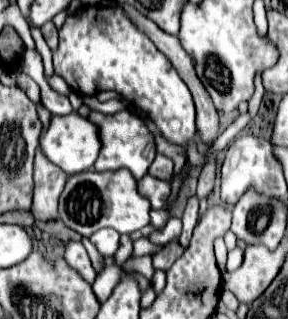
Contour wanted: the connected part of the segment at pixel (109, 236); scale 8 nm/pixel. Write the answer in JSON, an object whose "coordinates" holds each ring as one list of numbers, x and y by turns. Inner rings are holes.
{"coordinates":[[100,229,90,235,90,241,96,245,96,249,102,255,114,255,118,249,118,239,120,239,120,233,114,229]]}

